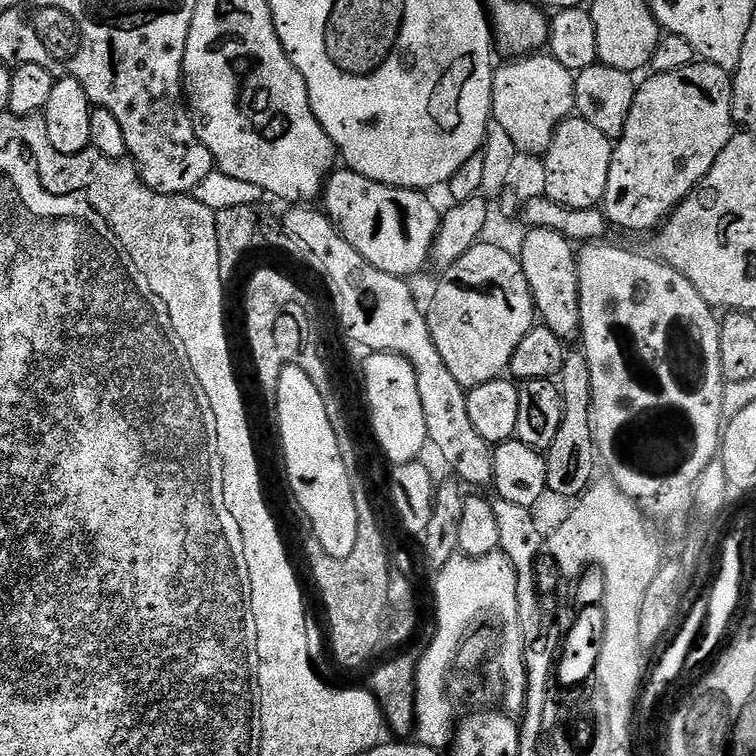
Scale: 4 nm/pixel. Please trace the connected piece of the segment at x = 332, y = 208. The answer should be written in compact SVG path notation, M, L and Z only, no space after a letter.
M336 170L329 175L328 183L324 185L322 193L322 208L333 226L378 270L386 270L386 274L394 274L401 278L412 278L412 275L419 270L423 264L429 263L432 247L436 241L436 235L440 229L442 219L441 209L436 209L427 200L423 191L415 188L395 188L386 186L382 182L374 182L362 174L351 170Z

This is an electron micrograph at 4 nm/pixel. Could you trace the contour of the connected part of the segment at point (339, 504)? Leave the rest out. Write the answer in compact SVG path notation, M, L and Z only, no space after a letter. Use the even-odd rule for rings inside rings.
M295 362L282 370L278 379L278 390L274 405L276 420L280 423L280 444L284 447L284 468L288 471L288 484L292 487L292 496L298 507L304 511L316 540L320 543L319 551L330 558L350 558L354 545L358 543L358 496L352 493L354 478L348 472L346 462L342 462L342 450L338 450L336 431L326 412L318 389L306 374L306 370Z

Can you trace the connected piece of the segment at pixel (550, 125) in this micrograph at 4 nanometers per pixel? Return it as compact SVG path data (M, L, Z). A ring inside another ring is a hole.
M533 54L531 56L521 56L509 59L504 65L495 69L492 78L492 118L510 138L514 138L514 146L517 153L537 152L543 154L547 152L550 142L556 133L556 127L562 121L573 115L576 106L576 82L573 73L562 66L551 54Z

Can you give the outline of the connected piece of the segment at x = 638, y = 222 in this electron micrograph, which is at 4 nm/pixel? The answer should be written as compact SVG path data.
M697 62L682 70L670 70L649 75L645 84L636 90L634 106L626 118L624 133L615 141L610 162L610 178L606 178L606 194L602 211L609 225L625 228L628 232L655 233L672 215L674 209L696 189L710 166L726 150L734 131L730 98L732 77L729 69L707 62Z

